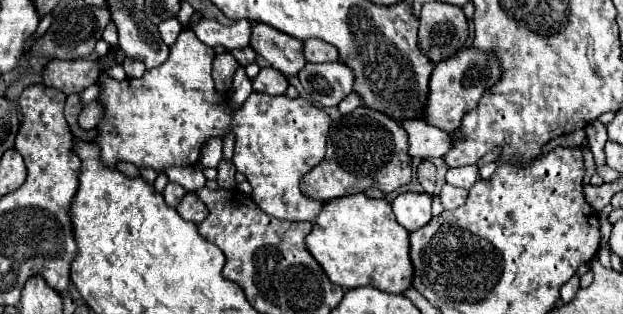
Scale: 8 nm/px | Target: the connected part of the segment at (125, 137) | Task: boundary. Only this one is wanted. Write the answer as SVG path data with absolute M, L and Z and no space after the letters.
M183 29L177 37L177 41L169 47L169 57L163 65L145 71L141 79L123 79L115 81L107 75L99 77L101 83L101 97L99 101L105 105L105 117L97 125L99 135L95 143L101 147L101 159L105 165L115 167L117 161L131 161L135 165L153 167L155 171L163 171L169 165L177 167L191 167L199 161L201 147L211 137L225 137L229 131L235 131L235 167L241 171L247 181L253 187L253 201L265 211L267 215L273 215L277 219L287 221L313 221L315 215L321 209L319 201L307 199L299 183L313 167L319 165L325 157L325 141L327 131L331 125L329 115L315 107L307 99L289 99L285 95L271 99L269 95L257 95L251 93L249 99L243 103L241 109L231 111L229 103L215 93L213 79L211 79L211 61L215 57L215 51L207 47L205 43L199 43L195 39L195 33L191 29Z

